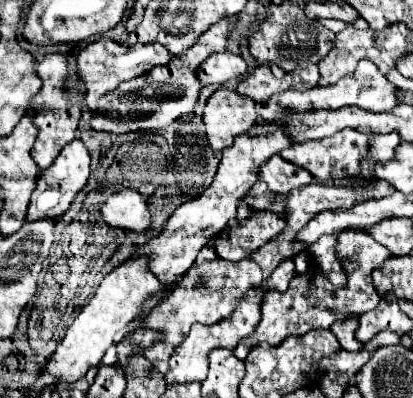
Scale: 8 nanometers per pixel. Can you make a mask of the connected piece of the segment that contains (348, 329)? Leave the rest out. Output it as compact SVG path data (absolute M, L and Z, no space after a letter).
M347 315L345 319L337 319L333 325L331 325L331 331L333 335L337 337L337 341L341 343L341 347L345 351L359 351L363 347L361 341L355 339L355 331L357 331L357 323L359 323L359 317L357 315Z

